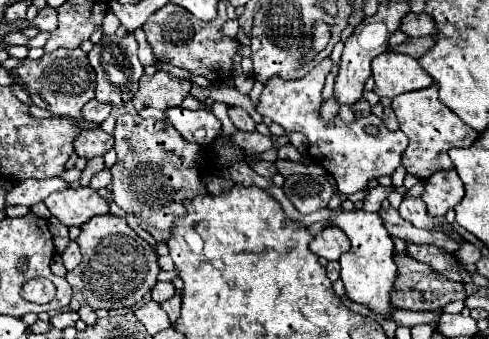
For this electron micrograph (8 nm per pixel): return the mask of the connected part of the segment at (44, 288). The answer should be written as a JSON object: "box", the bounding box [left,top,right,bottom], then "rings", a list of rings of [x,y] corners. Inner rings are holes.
{"box":[21,278,53,304],"rings":[[[33,278],[29,282],[23,284],[21,288],[21,296],[27,302],[35,302],[35,304],[47,304],[53,300],[53,288],[51,288],[51,280],[47,278]]]}

